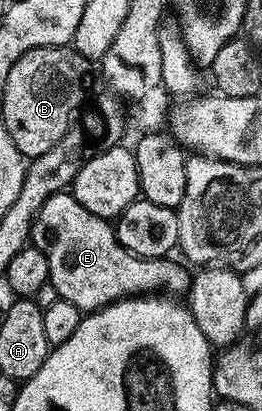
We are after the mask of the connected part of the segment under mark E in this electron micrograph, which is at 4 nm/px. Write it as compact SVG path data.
M70 192L54 194L48 200L44 200L44 208L40 208L40 212L34 217L34 227L30 237L32 245L40 248L44 256L48 256L49 281L56 288L58 297L68 300L68 304L76 304L76 308L84 312L101 310L113 302L121 302L123 298L154 296L159 292L165 292L170 296L182 296L190 289L192 274L191 271L185 270L187 267L181 261L173 262L175 259L170 256L141 258L128 252L128 248L120 244L117 229L107 219L88 212L88 208L84 208L84 204L76 201Z

